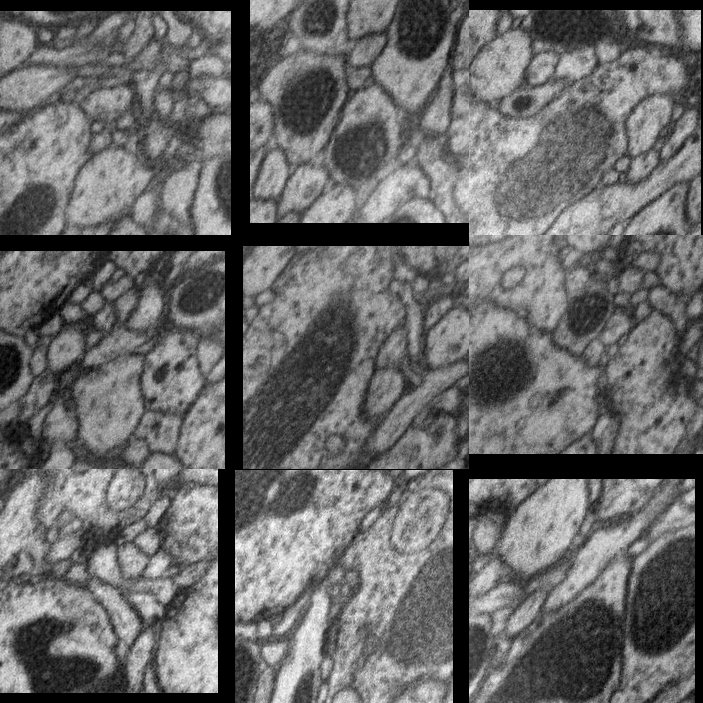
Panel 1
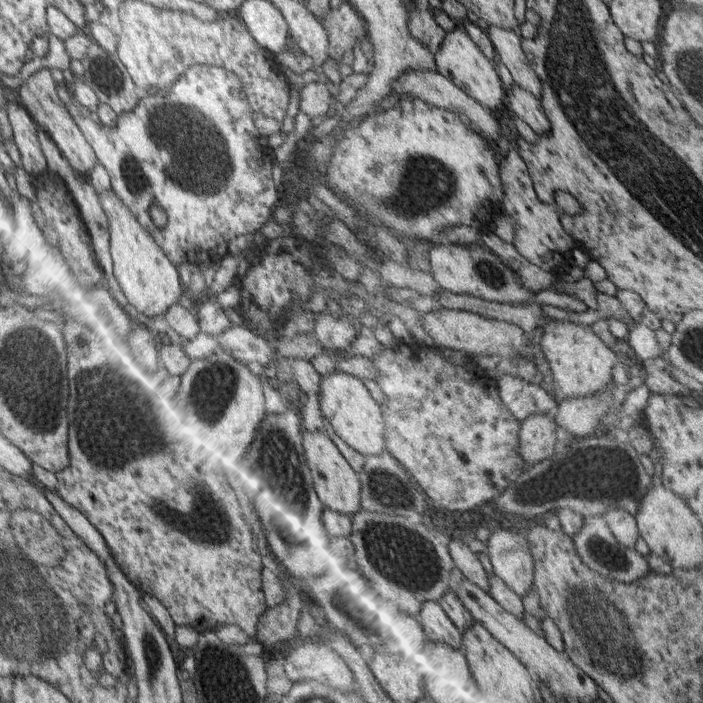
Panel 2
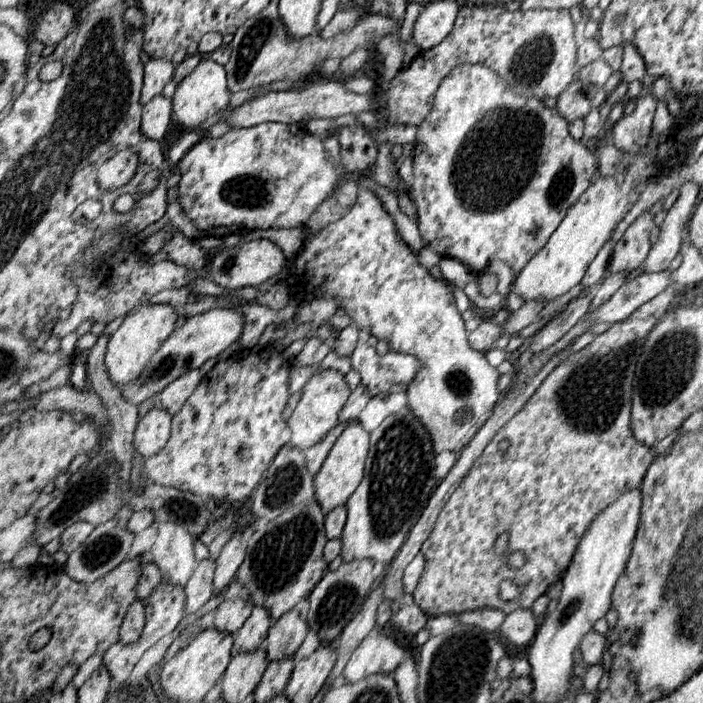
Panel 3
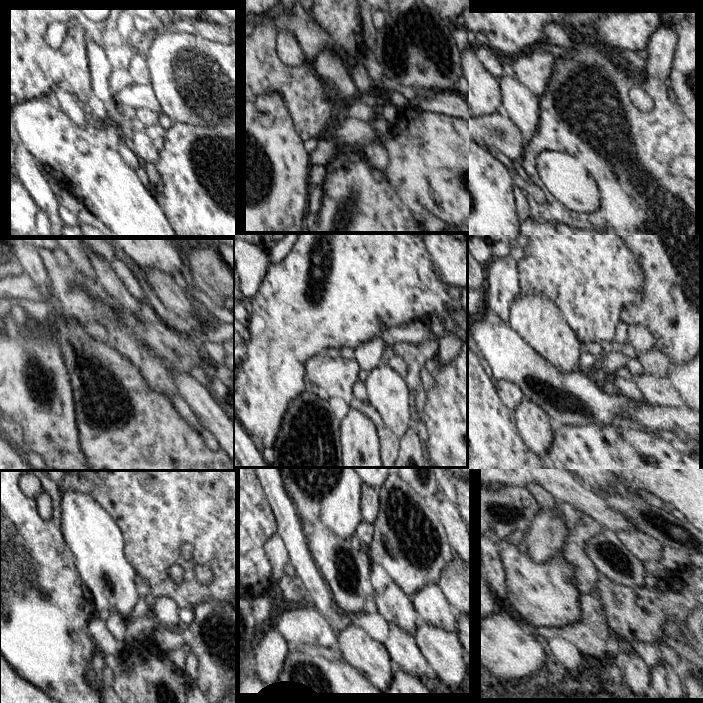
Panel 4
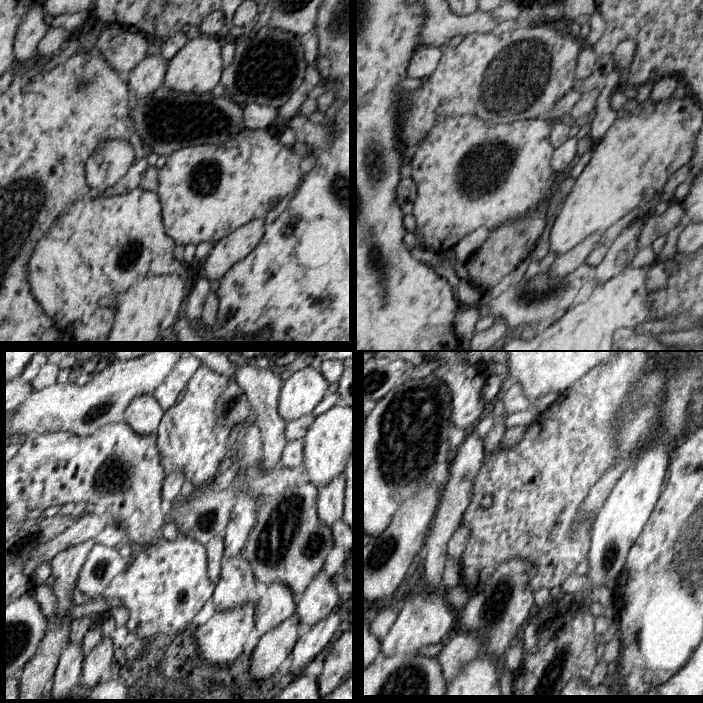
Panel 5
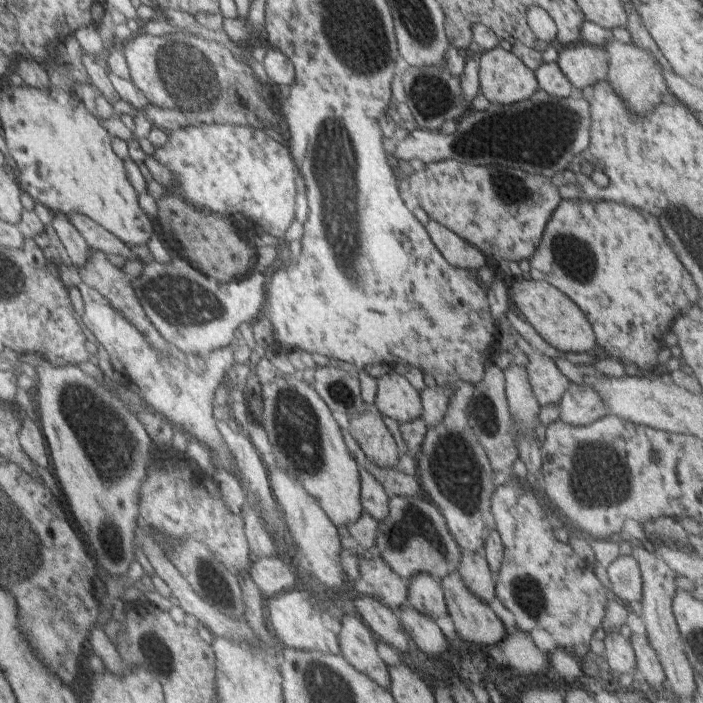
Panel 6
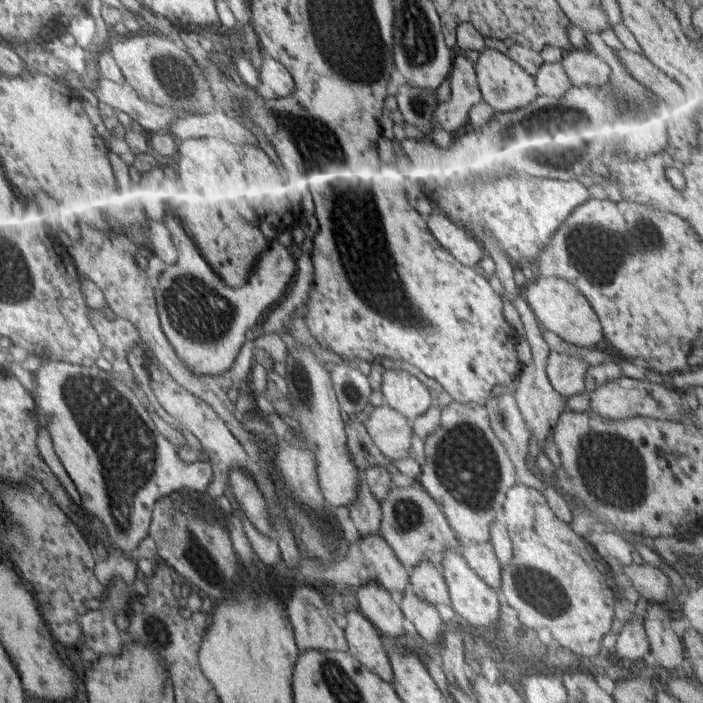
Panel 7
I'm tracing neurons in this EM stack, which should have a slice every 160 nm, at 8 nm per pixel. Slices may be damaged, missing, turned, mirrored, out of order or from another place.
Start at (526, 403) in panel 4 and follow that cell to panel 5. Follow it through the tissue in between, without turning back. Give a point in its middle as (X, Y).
(143, 415)

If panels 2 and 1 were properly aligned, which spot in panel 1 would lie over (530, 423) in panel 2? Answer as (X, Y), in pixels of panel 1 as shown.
(156, 441)

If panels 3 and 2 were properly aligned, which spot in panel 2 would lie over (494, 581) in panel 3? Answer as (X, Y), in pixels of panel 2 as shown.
(200, 589)

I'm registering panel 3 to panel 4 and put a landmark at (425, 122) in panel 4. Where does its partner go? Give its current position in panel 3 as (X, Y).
(268, 135)

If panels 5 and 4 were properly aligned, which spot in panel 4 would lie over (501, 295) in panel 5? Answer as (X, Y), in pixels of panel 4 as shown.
(214, 302)

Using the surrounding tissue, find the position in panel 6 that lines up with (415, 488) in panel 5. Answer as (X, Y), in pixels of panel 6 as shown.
(301, 500)

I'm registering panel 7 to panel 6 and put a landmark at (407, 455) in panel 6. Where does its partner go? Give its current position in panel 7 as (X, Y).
(416, 453)

